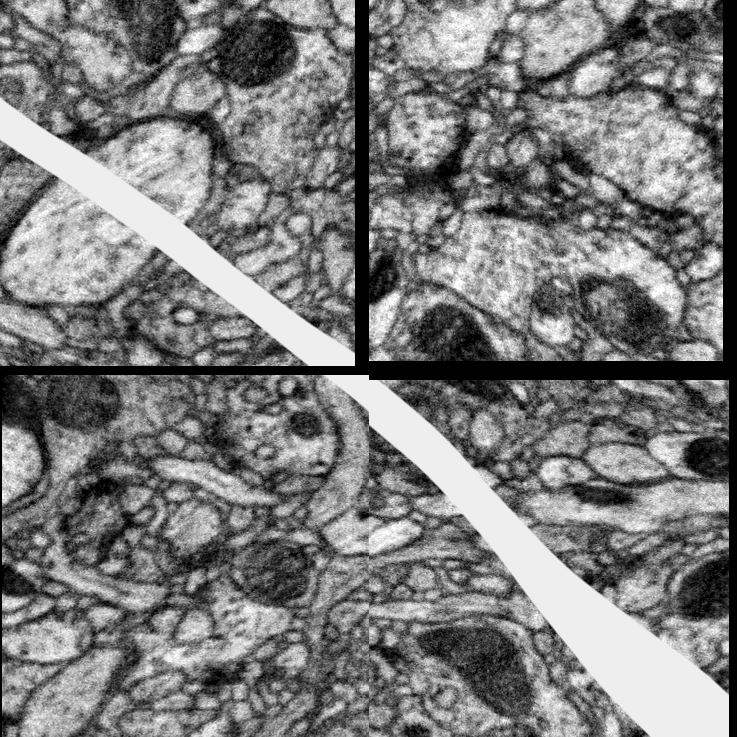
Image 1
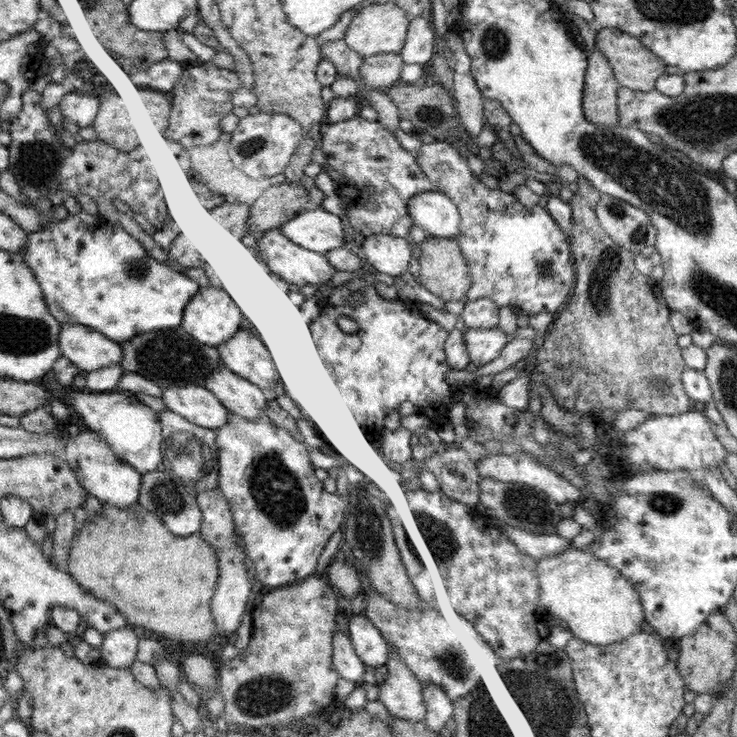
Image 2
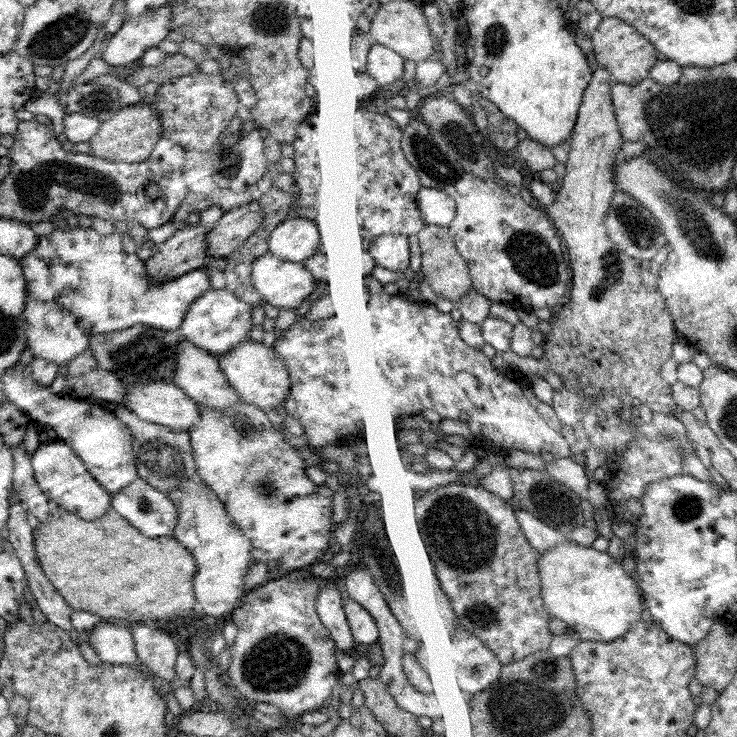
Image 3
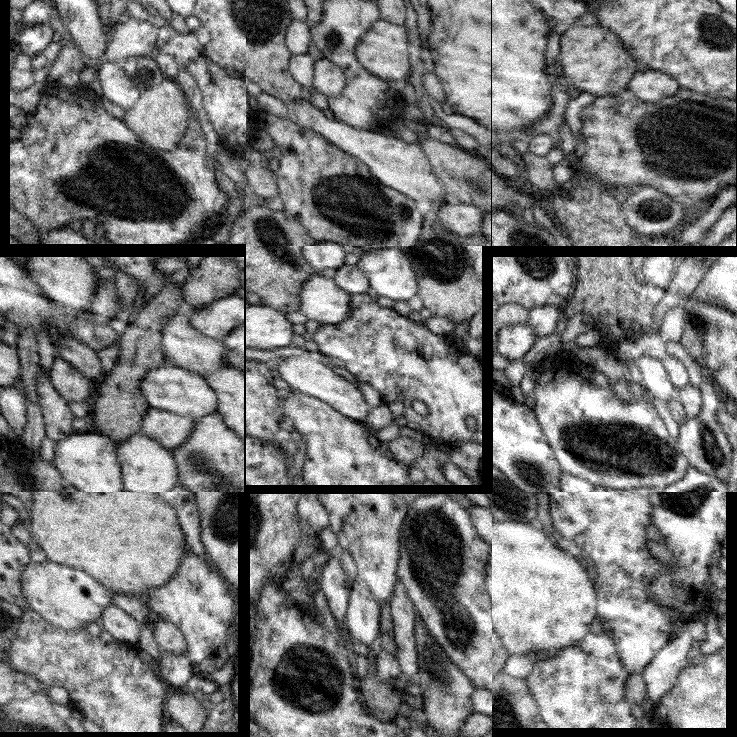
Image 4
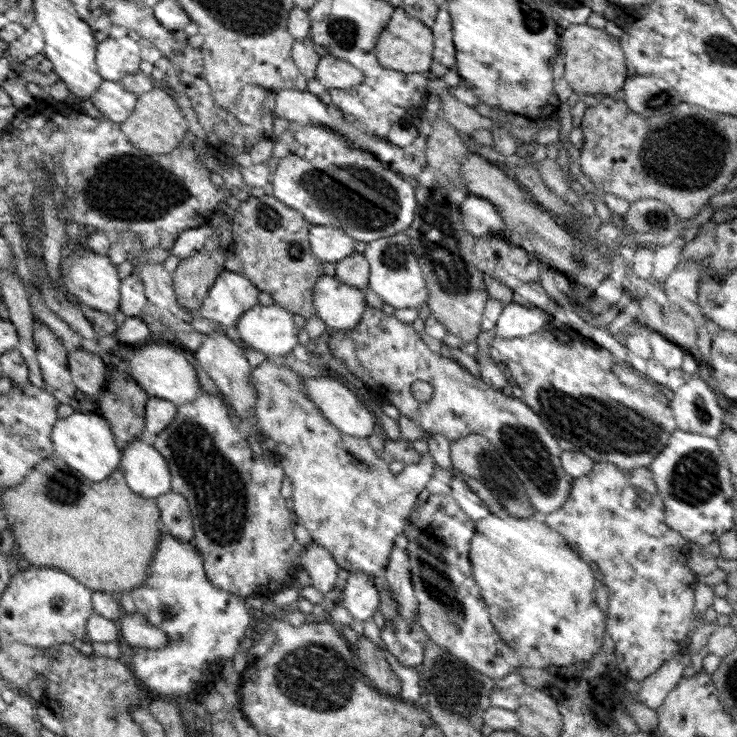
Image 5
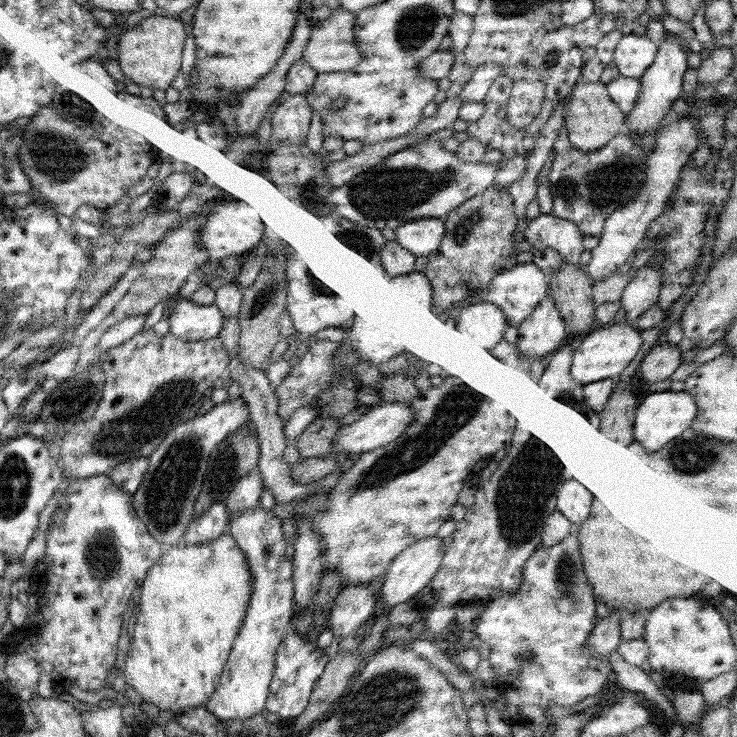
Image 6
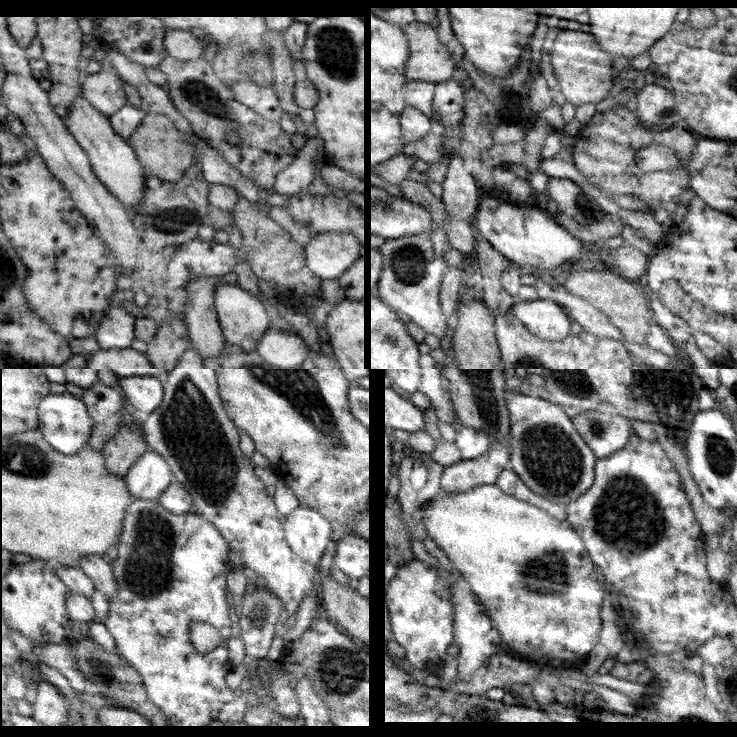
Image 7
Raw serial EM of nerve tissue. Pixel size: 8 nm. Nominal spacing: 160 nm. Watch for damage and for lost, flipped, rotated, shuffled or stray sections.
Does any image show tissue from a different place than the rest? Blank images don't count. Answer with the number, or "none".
1

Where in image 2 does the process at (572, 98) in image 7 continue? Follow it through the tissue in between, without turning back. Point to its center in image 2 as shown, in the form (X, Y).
(636, 69)

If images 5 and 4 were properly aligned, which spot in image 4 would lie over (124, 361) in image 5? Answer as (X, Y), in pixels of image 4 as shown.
(115, 376)

